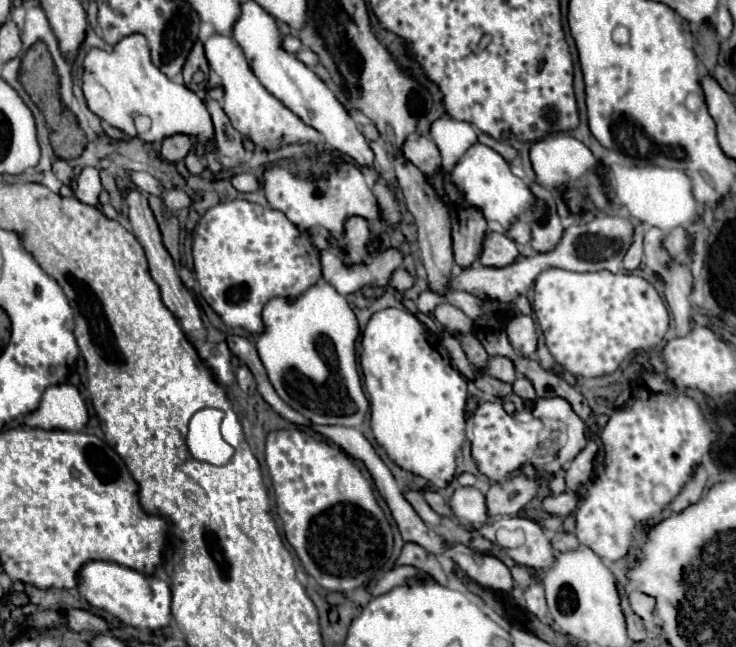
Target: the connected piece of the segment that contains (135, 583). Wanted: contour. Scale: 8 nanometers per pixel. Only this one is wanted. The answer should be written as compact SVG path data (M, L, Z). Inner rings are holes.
M92 561L78 571L78 593L96 609L104 609L118 617L124 625L138 629L160 629L170 623L170 585L156 575L122 567L108 561Z

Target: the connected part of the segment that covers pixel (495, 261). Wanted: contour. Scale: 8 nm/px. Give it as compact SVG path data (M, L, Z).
M486 233L482 253L480 253L480 263L482 265L494 265L494 267L504 267L510 265L518 257L518 249L512 239L508 239L504 233Z

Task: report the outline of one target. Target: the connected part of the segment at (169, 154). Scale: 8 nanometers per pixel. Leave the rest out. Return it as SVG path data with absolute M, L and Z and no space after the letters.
M174 135L174 137L168 137L168 139L162 141L158 155L164 161L176 163L176 161L182 161L186 157L190 147L192 147L192 141L186 135Z

